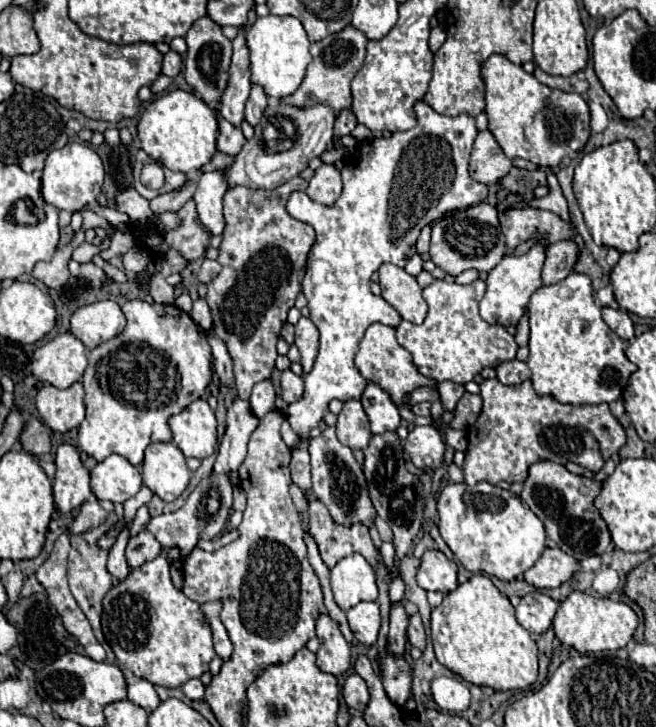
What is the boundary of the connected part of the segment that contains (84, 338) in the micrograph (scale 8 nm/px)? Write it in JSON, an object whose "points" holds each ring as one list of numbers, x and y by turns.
{"points":[[98,301,74,311,70,319,70,333,76,335,86,349,94,349,120,335,124,325,126,319,116,301]]}

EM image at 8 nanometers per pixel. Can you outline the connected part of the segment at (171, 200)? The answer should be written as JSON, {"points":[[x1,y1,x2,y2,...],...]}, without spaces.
{"points":[[188,181,184,183,180,189,176,191,170,191,170,193,162,193,158,197,154,197,150,201,150,209,160,215,160,213,166,213,166,211,178,211,188,199,194,197,194,191,196,191,196,183,194,181]]}

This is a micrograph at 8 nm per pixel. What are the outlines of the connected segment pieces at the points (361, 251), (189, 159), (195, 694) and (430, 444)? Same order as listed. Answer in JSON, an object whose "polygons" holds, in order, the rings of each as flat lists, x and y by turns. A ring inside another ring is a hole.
{"polygons":[[[418,101,414,105,414,117,416,117,416,125,412,129,396,131,388,139,386,137,374,139,370,147,356,149,350,163,346,163,342,169,344,189,342,189,340,199,334,205,320,205,312,201,304,191,294,191,286,203,286,209,294,219,304,221,316,229,316,243,310,249,308,259,306,259,302,293,308,299,310,319,320,331,320,351,318,351,312,371,302,375,304,397,292,403,286,411,286,417,296,435,308,435,310,429,314,429,322,421,322,417,328,413,328,403,332,399,340,399,340,401,360,399,362,389,366,387,366,379,354,365,354,357,358,353,358,343,362,341,364,331,372,323,398,327,402,321,400,313,390,303,386,303,382,297,370,291,370,275,378,271,378,267,386,261,404,267,408,259,416,253,416,239,420,235,420,229,426,223,432,223,450,211,458,211,458,209,466,209,470,205,482,203,488,195,486,185,474,181,468,173,470,149,478,135,474,117,470,115,446,117,446,115,436,113,424,101],[316,265,326,265,320,275,318,275]],[[180,89,170,91,152,101,138,121,140,147,146,151,148,157,168,167,170,171,188,173,192,169,200,169,202,165,206,165,216,151,216,135,216,113,204,101,196,99,192,93]],[[190,679,188,683,182,685,182,691,186,693,186,697,190,699,202,699,204,697,204,685,200,679]],[[416,425,408,433,408,437,404,441,404,449,416,467,436,469,442,461,442,453,444,453,446,445,442,443,434,425,426,425,426,427]]]}

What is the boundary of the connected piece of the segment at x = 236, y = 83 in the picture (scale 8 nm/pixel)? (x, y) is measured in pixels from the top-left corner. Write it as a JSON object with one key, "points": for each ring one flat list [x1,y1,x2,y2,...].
{"points":[[246,29,238,31,238,37,232,41,234,53,232,53,232,63,230,63,230,81,228,87,220,99,220,113,226,117,232,125,242,123,244,119,244,103,246,97,250,95,250,53,246,47]]}

